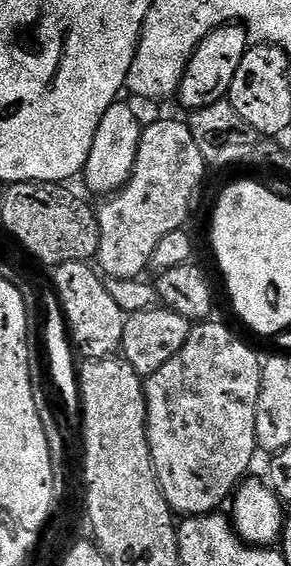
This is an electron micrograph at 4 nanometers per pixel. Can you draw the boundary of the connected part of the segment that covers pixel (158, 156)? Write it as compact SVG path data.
M161 117L153 125L143 128L143 135L139 138L139 148L137 149L137 161L133 165L133 173L131 180L127 182L119 191L114 192L110 197L102 200L103 204L98 204L97 214L99 216L99 228L101 229L101 245L97 256L97 267L104 276L113 279L138 279L144 274L143 270L151 267L151 258L157 249L157 245L161 245L164 237L169 237L169 233L180 230L184 226L183 222L187 219L187 214L191 211L191 198L195 195L195 190L203 183L203 174L208 174L209 168L206 161L201 157L201 149L197 149L197 141L193 141L193 133L190 126L186 122L178 123L175 119L167 119Z

